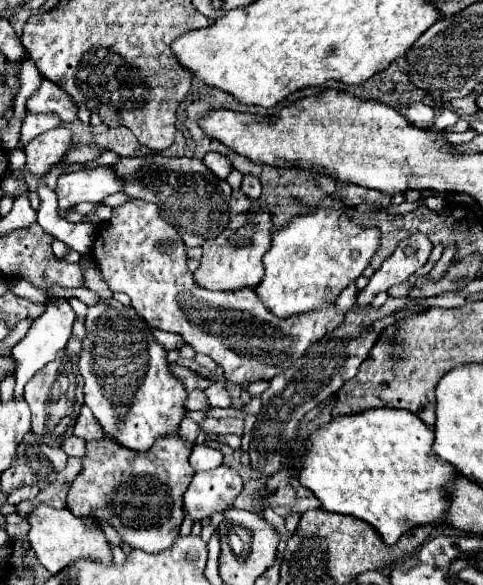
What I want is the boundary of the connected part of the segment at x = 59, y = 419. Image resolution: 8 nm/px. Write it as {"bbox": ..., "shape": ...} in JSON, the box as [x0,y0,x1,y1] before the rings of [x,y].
{"bbox":[25,351,83,447],"shape":[[[65,351],[57,361],[37,371],[25,385],[25,401],[31,407],[31,431],[49,447],[61,447],[61,443],[73,435],[73,425],[83,405],[83,377],[79,373],[77,359]]]}

